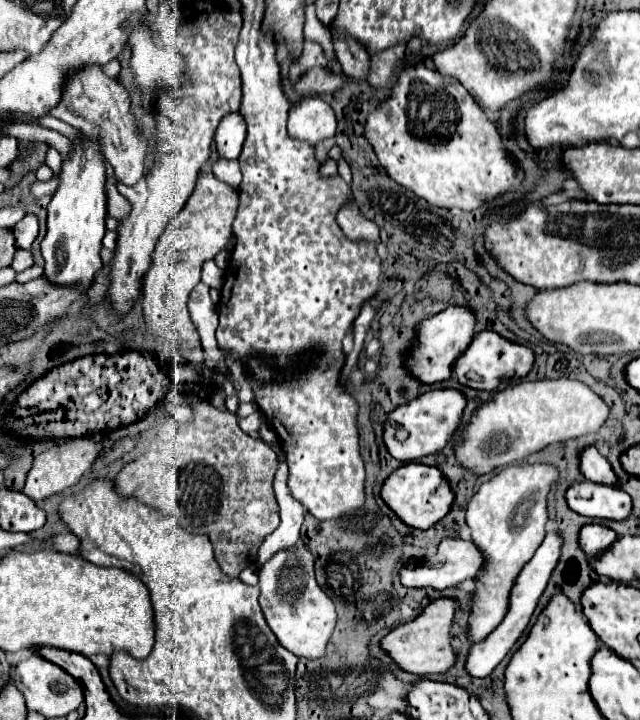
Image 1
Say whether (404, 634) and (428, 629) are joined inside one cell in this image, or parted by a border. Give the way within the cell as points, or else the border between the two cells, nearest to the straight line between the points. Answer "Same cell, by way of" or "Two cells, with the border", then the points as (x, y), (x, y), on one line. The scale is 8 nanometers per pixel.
Same cell, by way of (417, 626)

